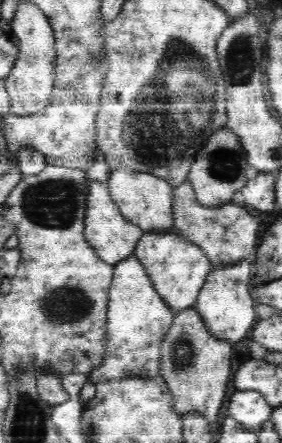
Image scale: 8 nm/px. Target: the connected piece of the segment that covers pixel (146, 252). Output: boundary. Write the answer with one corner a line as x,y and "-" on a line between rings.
177,232
144,233
137,242
133,256
142,264
158,296
175,314
194,308
201,287
212,270
211,261
206,254

